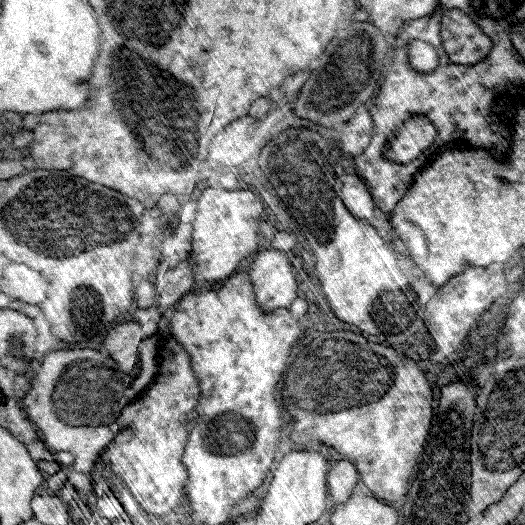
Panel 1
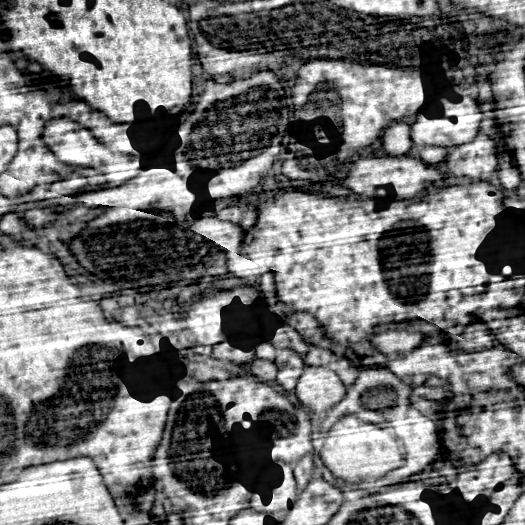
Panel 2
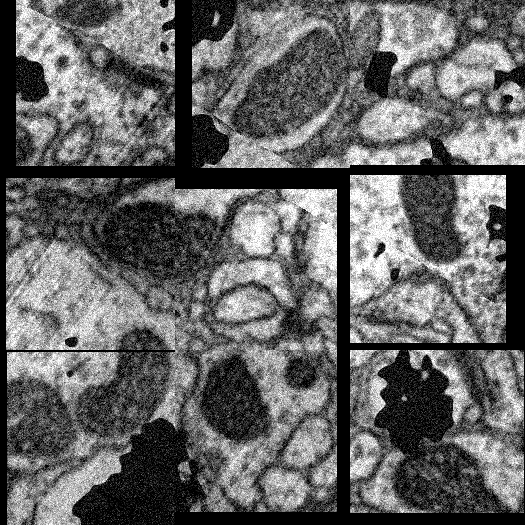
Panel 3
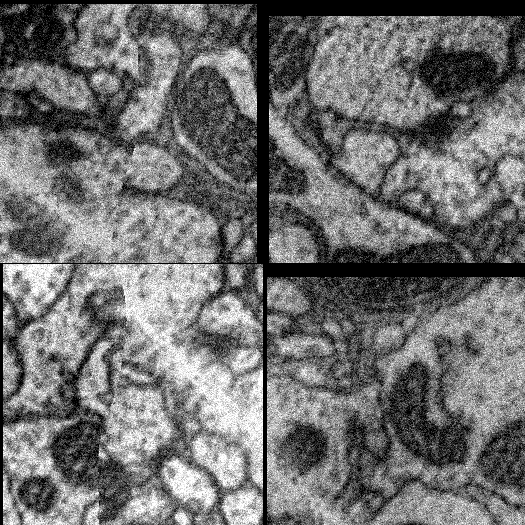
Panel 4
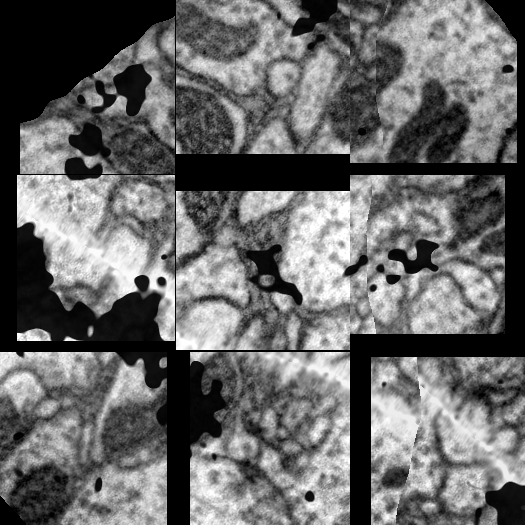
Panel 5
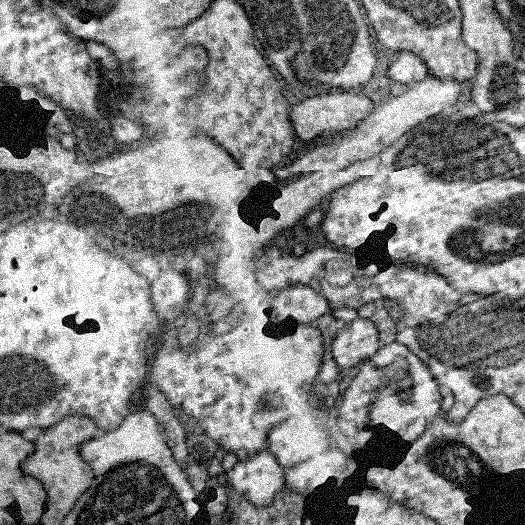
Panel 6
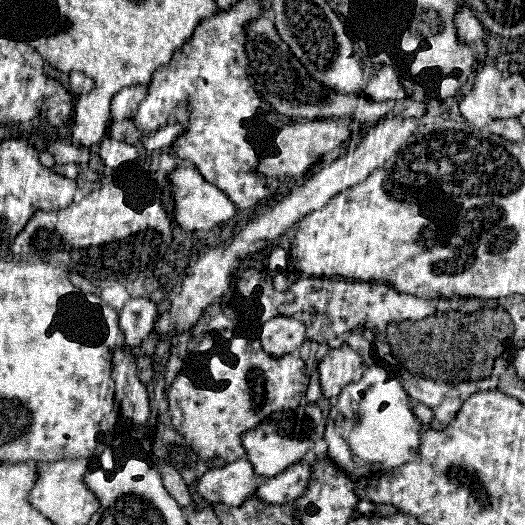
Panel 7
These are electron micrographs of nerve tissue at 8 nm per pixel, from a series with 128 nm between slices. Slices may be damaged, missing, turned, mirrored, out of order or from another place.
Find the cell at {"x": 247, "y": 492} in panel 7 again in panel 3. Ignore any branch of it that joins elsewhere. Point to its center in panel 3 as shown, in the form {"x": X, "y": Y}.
{"x": 286, "y": 491}

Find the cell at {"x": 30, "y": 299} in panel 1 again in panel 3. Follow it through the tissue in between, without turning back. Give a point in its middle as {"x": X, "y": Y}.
{"x": 311, "y": 440}

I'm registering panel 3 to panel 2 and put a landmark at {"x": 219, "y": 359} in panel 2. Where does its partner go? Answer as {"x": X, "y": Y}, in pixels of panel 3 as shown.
{"x": 248, "y": 342}

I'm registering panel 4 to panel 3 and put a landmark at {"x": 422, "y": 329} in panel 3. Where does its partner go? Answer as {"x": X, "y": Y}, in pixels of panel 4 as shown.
{"x": 94, "y": 303}

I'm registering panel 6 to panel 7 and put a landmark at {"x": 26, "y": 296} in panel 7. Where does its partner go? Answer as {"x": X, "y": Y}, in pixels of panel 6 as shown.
{"x": 55, "y": 263}

